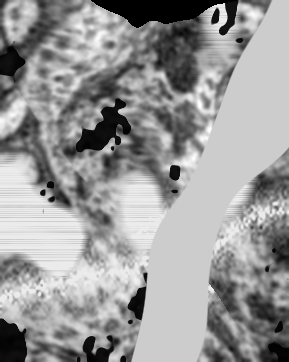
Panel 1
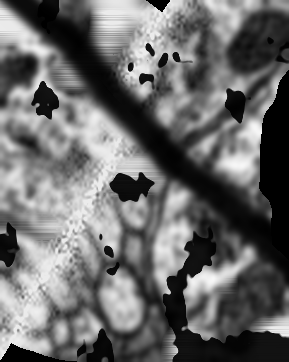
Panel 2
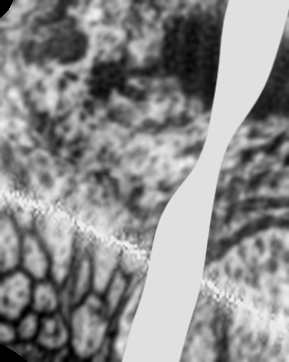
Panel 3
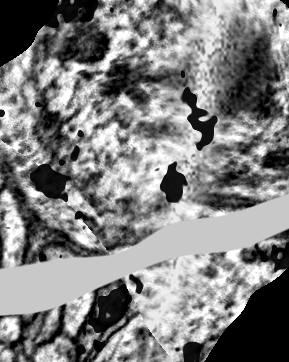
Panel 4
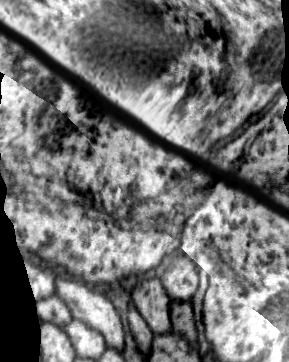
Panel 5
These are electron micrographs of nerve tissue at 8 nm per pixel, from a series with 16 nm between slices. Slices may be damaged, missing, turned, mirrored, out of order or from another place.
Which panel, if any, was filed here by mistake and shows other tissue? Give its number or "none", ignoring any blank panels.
none

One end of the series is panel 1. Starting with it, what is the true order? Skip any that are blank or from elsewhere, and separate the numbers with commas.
1, 4, 3, 5, 2

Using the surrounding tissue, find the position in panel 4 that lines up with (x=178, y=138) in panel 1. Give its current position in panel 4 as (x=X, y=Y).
(x=131, y=90)

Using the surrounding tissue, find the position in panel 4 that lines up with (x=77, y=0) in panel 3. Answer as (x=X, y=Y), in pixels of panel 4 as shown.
(x=105, y=3)

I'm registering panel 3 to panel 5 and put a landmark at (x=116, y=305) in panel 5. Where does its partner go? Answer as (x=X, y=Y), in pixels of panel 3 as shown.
(x=77, y=241)

